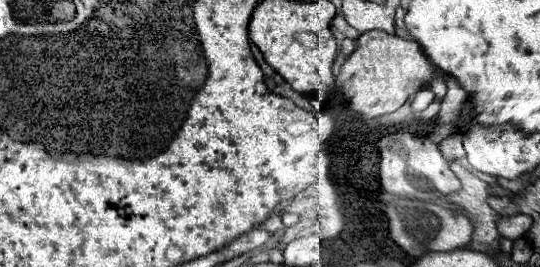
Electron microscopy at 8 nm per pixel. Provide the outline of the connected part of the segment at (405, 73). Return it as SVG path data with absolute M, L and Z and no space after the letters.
M370 30L360 34L356 50L346 58L336 76L336 86L362 118L378 118L398 110L408 100L408 94L416 94L428 86L434 74L436 68L428 62L418 42L396 34L390 36L382 30Z

